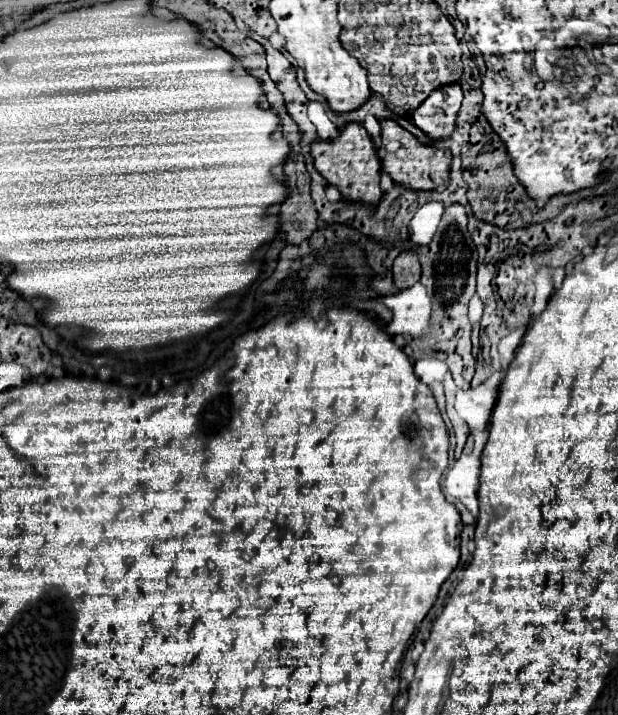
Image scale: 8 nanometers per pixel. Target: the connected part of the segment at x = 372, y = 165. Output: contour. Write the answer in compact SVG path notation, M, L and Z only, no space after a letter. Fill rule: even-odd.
M347 123L335 139L317 139L311 143L311 155L315 169L325 177L327 183L337 185L345 199L355 199L361 203L379 203L381 187L379 173L381 161L377 157L377 147L367 129L361 123Z

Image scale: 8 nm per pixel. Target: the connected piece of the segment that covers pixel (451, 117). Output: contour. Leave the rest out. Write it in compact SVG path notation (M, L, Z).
M459 83L443 85L441 89L433 89L427 95L427 99L413 111L411 119L431 139L445 139L455 127L461 99L463 91Z

